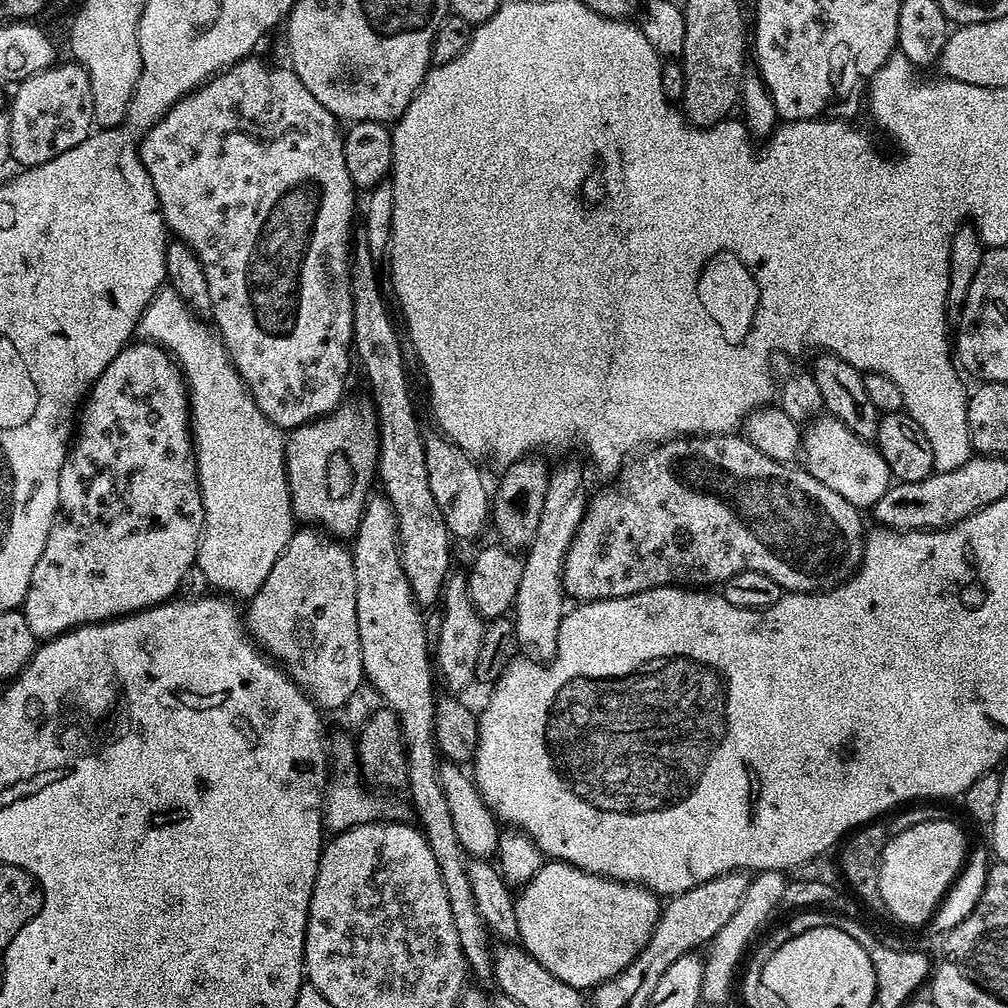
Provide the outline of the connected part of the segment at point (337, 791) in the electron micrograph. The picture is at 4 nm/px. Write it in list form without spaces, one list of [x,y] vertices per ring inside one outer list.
[[[340,736],[330,744],[330,779],[326,784],[324,794],[324,827],[329,833],[339,834],[347,828],[353,828],[359,824],[371,824],[373,822],[404,822],[409,819],[410,808],[407,803],[399,804],[391,800],[391,795],[377,794],[366,787],[362,779],[360,765],[356,759],[356,745],[351,739]]]

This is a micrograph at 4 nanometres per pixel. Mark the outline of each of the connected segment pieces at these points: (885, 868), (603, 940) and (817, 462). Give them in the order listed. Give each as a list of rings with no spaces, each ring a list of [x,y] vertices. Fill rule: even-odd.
[[[924,820],[921,824],[912,824],[909,828],[902,829],[897,836],[895,833],[882,850],[878,874],[878,886],[882,890],[882,902],[887,915],[892,915],[904,924],[927,925],[953,880],[959,875],[965,859],[964,832],[952,820]]]
[[[549,859],[541,863],[538,874],[534,874],[534,878],[530,878],[530,882],[523,885],[519,892],[515,897],[516,917],[520,927],[519,943],[524,951],[546,966],[554,978],[581,990],[591,990],[626,970],[646,942],[650,942],[650,934],[656,925],[658,897],[655,892],[639,884],[595,876],[562,860]]]
[[[821,414],[811,421],[802,432],[803,467],[822,486],[830,486],[834,494],[842,494],[846,502],[861,510],[875,509],[878,498],[886,494],[894,477],[886,466],[886,458],[882,458],[875,446],[869,441],[858,438],[847,426],[835,417]]]

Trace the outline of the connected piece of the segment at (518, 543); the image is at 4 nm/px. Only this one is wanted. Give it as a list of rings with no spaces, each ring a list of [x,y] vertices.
[[[529,454],[523,456],[521,460],[516,460],[514,463],[507,465],[503,469],[504,474],[501,476],[500,481],[497,482],[496,488],[494,484],[494,491],[490,496],[490,524],[496,527],[496,536],[501,545],[505,548],[511,548],[513,550],[524,550],[527,549],[528,545],[531,544],[532,539],[534,538],[534,534],[538,534],[538,522],[542,518],[542,502],[546,502],[546,486],[548,485],[548,473],[550,471],[550,464],[547,464],[546,461],[543,460],[543,455],[540,454]]]

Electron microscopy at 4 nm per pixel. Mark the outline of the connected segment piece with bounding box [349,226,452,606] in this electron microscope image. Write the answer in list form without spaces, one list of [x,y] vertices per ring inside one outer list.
[[[362,226],[353,231],[349,261],[349,288],[352,302],[352,338],[353,351],[364,366],[364,372],[372,392],[370,400],[376,413],[377,436],[379,438],[379,454],[377,456],[377,477],[382,482],[382,492],[395,510],[397,532],[400,540],[400,560],[407,580],[412,586],[413,596],[422,606],[434,605],[441,597],[443,586],[450,569],[450,542],[452,538],[441,511],[438,510],[434,494],[430,491],[430,482],[426,475],[426,462],[423,433],[418,426],[418,418],[414,410],[414,402],[410,394],[408,372],[402,352],[402,346],[394,324],[388,312],[388,306],[380,292],[380,284],[376,274],[376,258],[370,254],[366,232]]]

